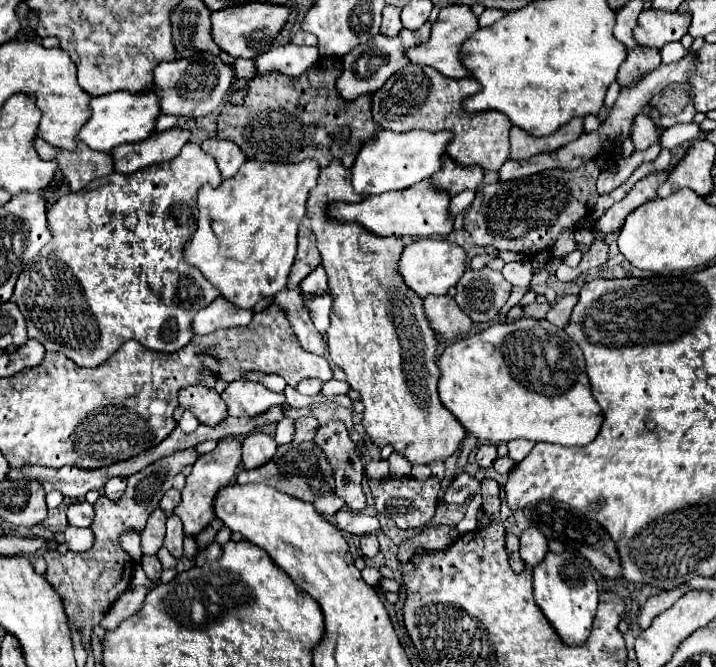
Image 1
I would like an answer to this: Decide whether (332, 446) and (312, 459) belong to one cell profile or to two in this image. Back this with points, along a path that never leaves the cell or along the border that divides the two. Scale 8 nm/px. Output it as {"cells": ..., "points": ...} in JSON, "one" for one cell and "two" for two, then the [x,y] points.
{"cells":"two","points":[[313,442],[316,447],[321,449],[321,452],[324,452],[328,463],[332,466],[335,492],[338,497],[344,499],[345,508]]}

